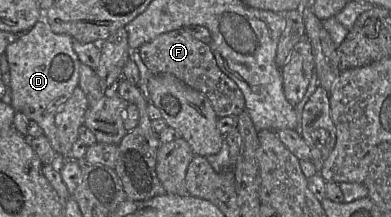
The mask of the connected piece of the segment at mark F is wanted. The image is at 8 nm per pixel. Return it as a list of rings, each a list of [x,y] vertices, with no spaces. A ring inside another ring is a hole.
[[[180,28],[143,44],[138,52],[152,74],[171,74],[188,86],[205,94],[216,115],[237,117],[246,110],[245,98],[238,85],[218,66],[208,44],[195,39],[186,28]]]

